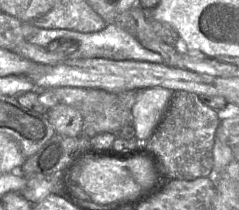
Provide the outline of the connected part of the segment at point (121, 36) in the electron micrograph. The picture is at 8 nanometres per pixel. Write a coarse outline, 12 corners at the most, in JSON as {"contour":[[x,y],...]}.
{"contour":[[114,23],[94,33],[41,28],[28,41],[77,42],[75,59],[104,58],[163,64]]}

